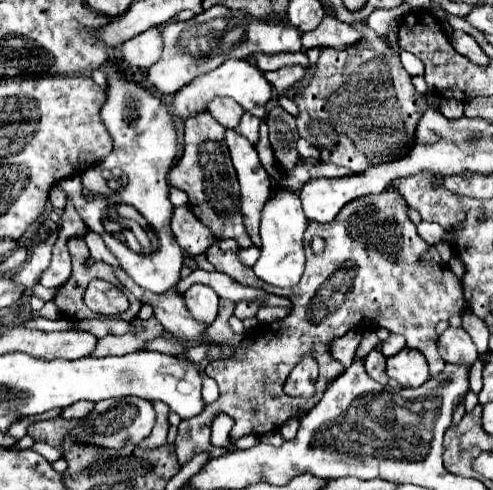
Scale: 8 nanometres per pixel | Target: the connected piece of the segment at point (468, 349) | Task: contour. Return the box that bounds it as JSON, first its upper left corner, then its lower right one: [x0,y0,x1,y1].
[437,326,477,366]

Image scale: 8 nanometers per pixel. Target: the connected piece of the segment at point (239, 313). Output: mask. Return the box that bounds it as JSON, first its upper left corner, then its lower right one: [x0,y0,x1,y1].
[235,302,261,320]

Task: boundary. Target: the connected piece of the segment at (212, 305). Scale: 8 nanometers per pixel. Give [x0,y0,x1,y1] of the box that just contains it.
[185,284,219,326]

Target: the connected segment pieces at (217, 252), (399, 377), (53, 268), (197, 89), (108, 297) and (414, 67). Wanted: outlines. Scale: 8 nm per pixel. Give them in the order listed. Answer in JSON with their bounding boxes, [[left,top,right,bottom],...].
[[205,238,239,282],[387,348,429,388],[41,240,71,288],[171,60,273,122],[83,280,129,316],[399,46,423,76]]

